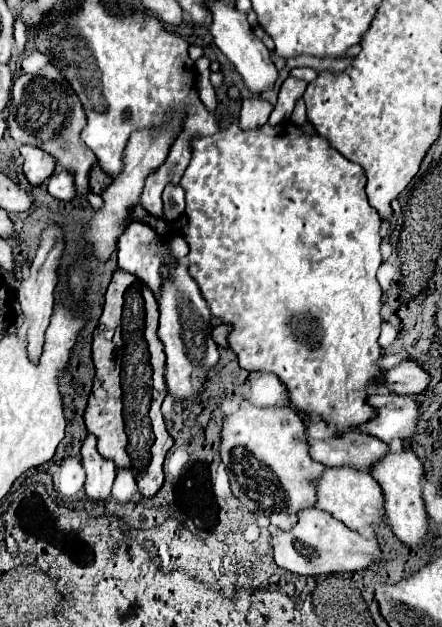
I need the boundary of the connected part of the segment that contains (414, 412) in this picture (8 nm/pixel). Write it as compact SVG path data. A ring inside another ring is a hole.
M372 395L372 397L366 397L366 403L370 407L374 407L376 415L368 421L368 423L362 423L358 425L358 431L360 433L368 433L380 441L386 441L390 443L394 437L400 437L400 439L406 439L406 437L412 437L414 435L414 429L416 429L416 421L418 421L418 413L420 413L420 405L406 397L406 395Z

